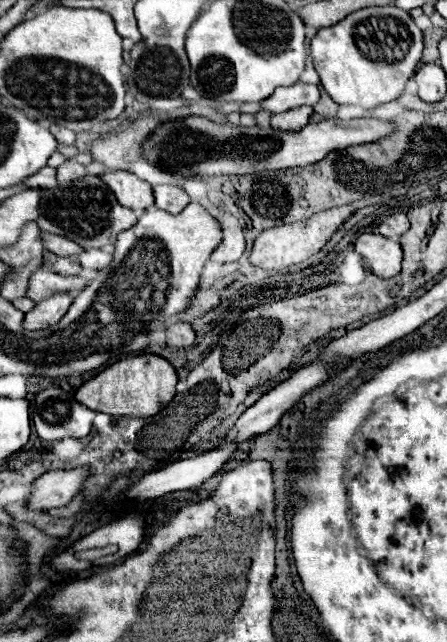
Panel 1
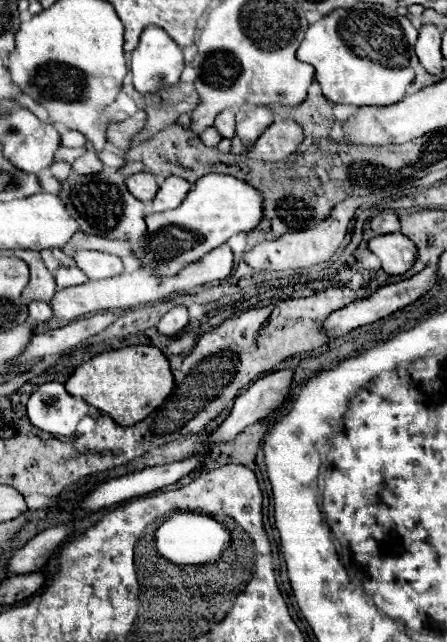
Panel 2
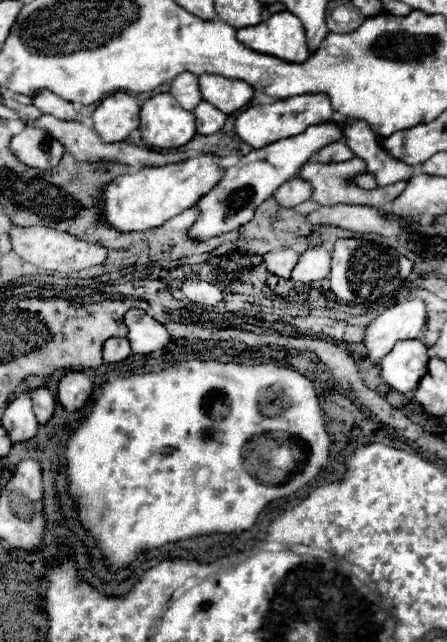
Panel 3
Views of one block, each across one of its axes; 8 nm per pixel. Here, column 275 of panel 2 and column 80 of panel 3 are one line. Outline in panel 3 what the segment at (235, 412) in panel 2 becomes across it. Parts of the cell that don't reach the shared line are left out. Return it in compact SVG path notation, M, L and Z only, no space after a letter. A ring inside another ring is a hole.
M70 372L60 380L56 396L66 412L78 412L88 402L92 388L92 378L82 372Z

